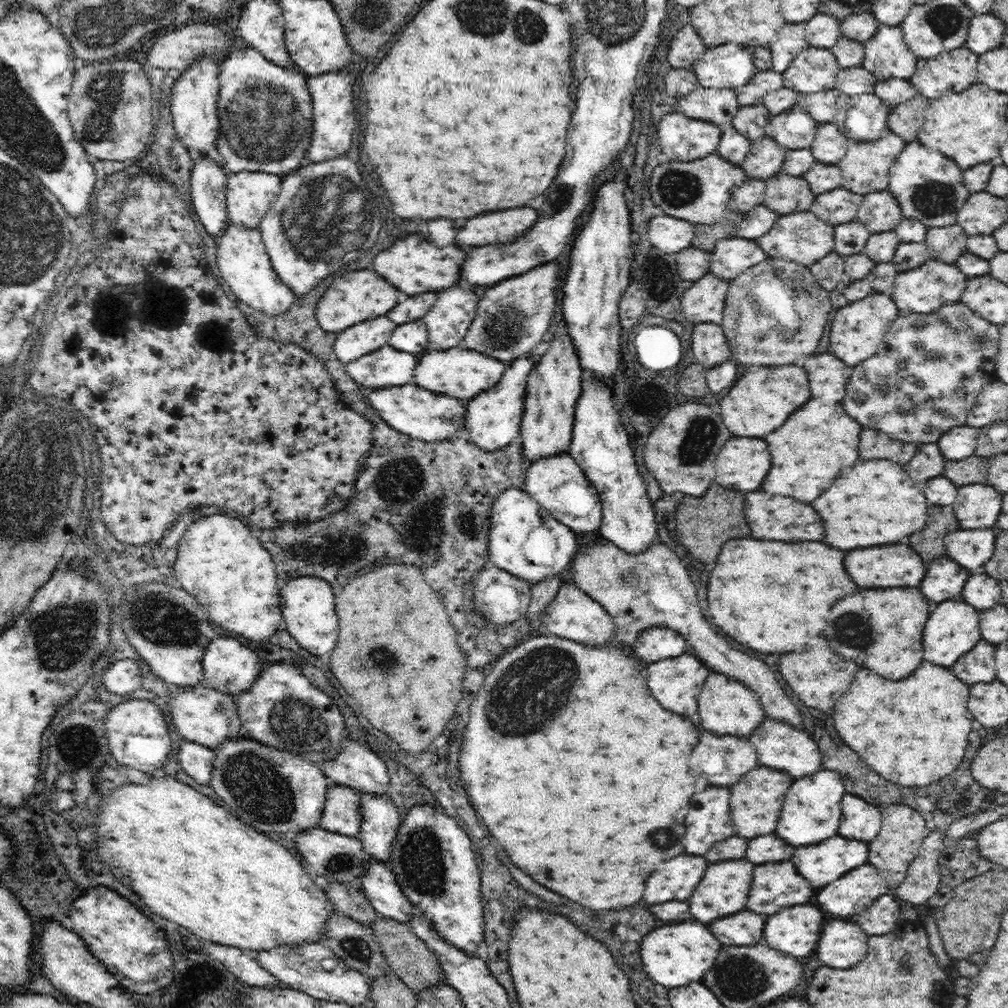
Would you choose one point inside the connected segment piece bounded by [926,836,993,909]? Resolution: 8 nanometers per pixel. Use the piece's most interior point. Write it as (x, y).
(960, 861)

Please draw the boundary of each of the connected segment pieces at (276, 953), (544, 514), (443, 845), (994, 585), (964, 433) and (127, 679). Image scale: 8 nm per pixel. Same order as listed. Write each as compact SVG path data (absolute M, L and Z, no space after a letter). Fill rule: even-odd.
M324 937L312 944L288 945L288 943L282 943L270 950L261 950L257 953L260 966L274 975L278 982L285 987L300 990L314 999L332 1003L348 1004L348 1006L370 1004L370 990L372 990L370 981L359 971L349 968L341 959L338 959ZM328 958L338 961L338 965L332 972L326 972L321 964L322 960Z
M508 488L496 496L488 532L489 560L522 580L534 585L548 576L564 576L567 580L572 558L581 548L576 533L555 520L540 503L532 500L523 489Z
M415 804L410 810L402 815L404 820L400 823L400 828L398 834L396 835L396 840L394 840L394 844L391 850L390 855L390 868L395 872L398 884L400 884L400 888L402 888L402 892L410 899L410 902L414 904L417 911L420 912L426 919L428 919L436 931L440 933L440 937L442 939L448 941L448 943L452 943L454 948L458 948L464 953L468 953L468 955L476 955L476 949L480 942L484 940L484 903L482 900L481 893L481 872L479 866L477 865L475 859L475 852L472 850L472 841L468 838L466 831L459 827L459 824L456 822L456 819L453 816L448 815L448 812L444 812L442 808L438 808L436 806L426 806L426 804Z
M988 573L974 574L968 577L960 598L981 612L1001 602L1003 586L1004 583Z
M966 424L949 428L937 443L946 460L957 461L975 454L978 435L978 429Z
M118 660L106 670L102 682L108 688L108 692L124 696L124 694L132 694L136 688L142 688L140 678L142 672L136 660Z

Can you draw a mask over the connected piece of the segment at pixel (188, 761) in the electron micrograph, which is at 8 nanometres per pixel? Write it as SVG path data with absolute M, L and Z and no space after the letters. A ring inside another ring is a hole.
M184 739L180 744L180 764L198 784L210 784L216 751L197 742Z

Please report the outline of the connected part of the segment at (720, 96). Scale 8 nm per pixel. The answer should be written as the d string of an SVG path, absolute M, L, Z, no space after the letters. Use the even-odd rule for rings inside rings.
M700 85L688 94L679 97L676 108L686 116L714 123L723 129L732 122L740 106L735 89L707 89Z

